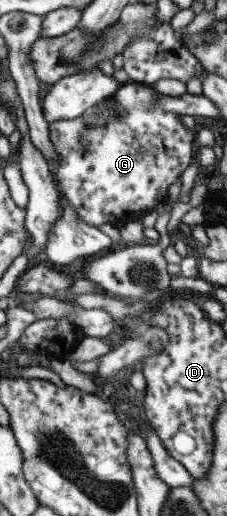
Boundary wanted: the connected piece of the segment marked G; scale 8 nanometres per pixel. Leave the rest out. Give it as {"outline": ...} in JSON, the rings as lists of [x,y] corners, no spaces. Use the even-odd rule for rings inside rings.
{"outline":[[[129,81],[121,84],[110,98],[120,108],[118,115],[108,113],[100,102],[82,117],[49,123],[49,135],[57,152],[55,173],[61,189],[78,216],[95,227],[106,222],[123,226],[130,221],[141,221],[158,203],[165,202],[169,186],[192,162],[192,144],[197,137],[194,130],[180,123],[180,115],[160,109],[158,92],[152,86]],[[86,121],[91,126],[86,126]]]}

